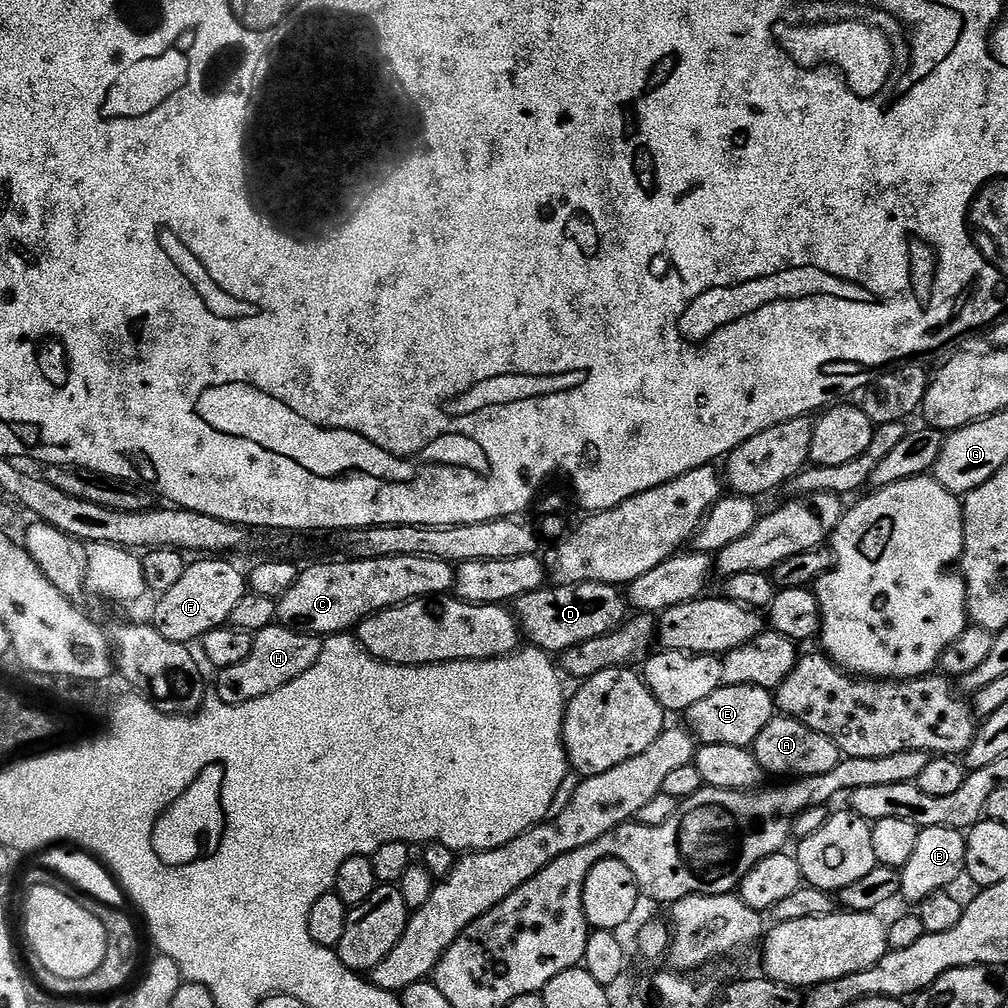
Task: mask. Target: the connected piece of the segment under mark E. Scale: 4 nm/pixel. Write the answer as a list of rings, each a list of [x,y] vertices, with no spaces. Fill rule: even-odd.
[[[725,684],[714,694],[694,702],[686,713],[686,727],[700,744],[725,744],[751,749],[752,743],[766,730],[766,726],[777,715],[776,701],[767,688],[758,686],[730,686]]]

